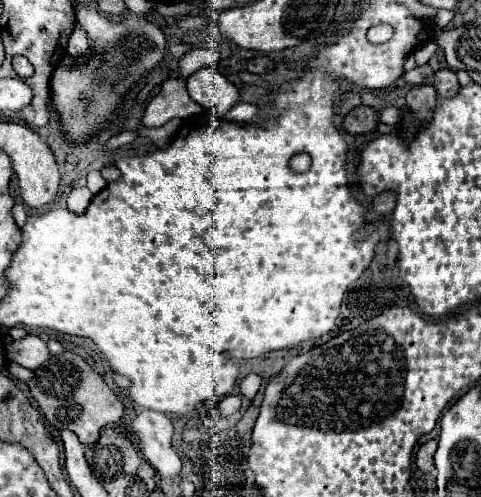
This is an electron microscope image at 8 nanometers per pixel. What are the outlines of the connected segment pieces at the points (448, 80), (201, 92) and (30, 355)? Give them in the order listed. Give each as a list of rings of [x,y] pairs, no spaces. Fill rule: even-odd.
[[[442,68],[442,70],[438,70],[438,72],[434,74],[434,88],[436,88],[436,92],[438,92],[440,96],[452,98],[452,96],[458,94],[460,84],[458,84],[458,78],[456,78],[456,74],[454,74],[452,70]]]
[[[202,68],[194,72],[188,78],[188,94],[194,102],[204,108],[212,108],[220,116],[232,110],[240,100],[238,88],[214,68]]]
[[[28,334],[24,340],[18,340],[12,346],[6,346],[6,356],[8,360],[18,362],[28,370],[38,370],[44,362],[48,362],[50,350],[40,336]]]

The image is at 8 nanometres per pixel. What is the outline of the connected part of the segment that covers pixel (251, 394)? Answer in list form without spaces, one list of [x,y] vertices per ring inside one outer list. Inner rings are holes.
[[[250,374],[240,382],[240,391],[244,397],[252,401],[260,389],[262,379],[256,374]]]

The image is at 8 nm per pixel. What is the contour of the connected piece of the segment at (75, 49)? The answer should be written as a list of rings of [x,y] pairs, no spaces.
[[[76,22],[74,26],[74,32],[70,34],[70,40],[68,40],[68,54],[72,56],[82,56],[86,50],[90,50],[90,42],[88,42],[88,34],[84,34],[84,28]]]

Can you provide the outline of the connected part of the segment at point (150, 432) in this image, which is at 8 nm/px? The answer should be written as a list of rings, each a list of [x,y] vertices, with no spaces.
[[[144,410],[142,414],[138,414],[130,422],[128,432],[132,434],[132,438],[138,440],[144,458],[156,468],[156,472],[158,472],[158,476],[162,480],[176,480],[182,474],[182,460],[180,460],[180,456],[172,448],[172,422],[168,420],[166,414],[154,412],[154,410]]]

